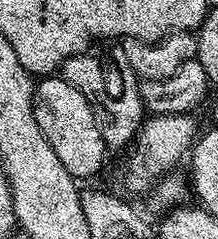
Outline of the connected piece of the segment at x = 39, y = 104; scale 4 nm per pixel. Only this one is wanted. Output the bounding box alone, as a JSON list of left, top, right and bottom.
[34,74,106,178]

